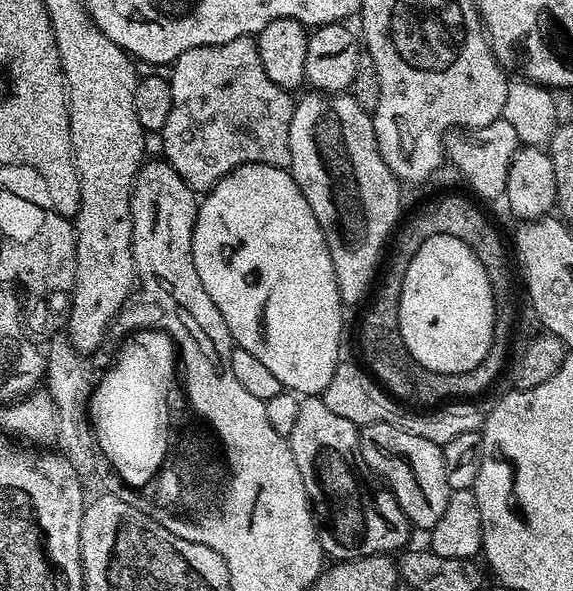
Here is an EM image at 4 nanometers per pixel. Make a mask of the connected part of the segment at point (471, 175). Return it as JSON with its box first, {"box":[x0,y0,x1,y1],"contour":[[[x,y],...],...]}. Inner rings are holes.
{"box":[443,117,518,199],"contour":[[[503,117],[486,126],[454,128],[443,139],[444,157],[460,172],[464,185],[469,185],[478,199],[500,199],[504,195],[507,172],[518,149],[515,128],[511,128],[511,124],[507,124],[507,120]]]}

